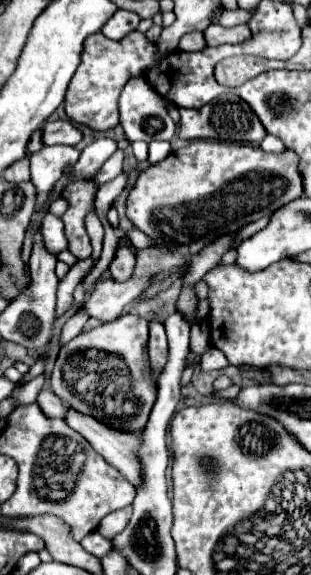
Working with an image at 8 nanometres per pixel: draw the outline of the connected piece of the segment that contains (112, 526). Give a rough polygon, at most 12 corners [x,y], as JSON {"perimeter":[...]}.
{"perimeter":[[132,505],[106,515],[98,533],[112,539],[128,525]]}

